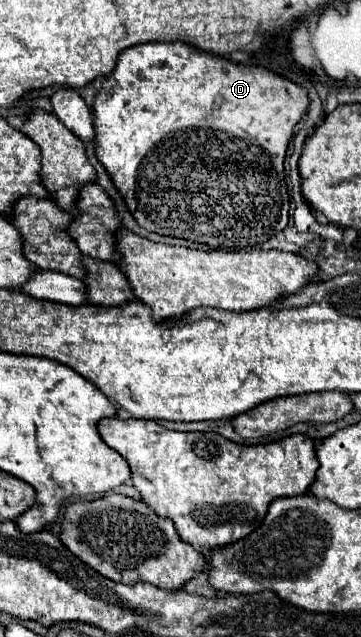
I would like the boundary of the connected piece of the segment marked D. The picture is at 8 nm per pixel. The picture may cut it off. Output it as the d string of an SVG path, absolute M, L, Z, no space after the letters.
M169 42L169 44L137 44L133 48L125 48L119 54L115 70L109 74L109 78L103 84L103 90L95 96L93 102L93 126L95 126L95 144L97 144L97 158L111 174L115 186L119 188L121 196L127 202L127 208L139 222L139 226L163 234L163 236L177 236L191 242L203 242L211 248L227 248L227 250L239 250L239 248L255 248L261 242L277 236L287 222L289 222L289 194L285 186L285 174L283 174L283 158L289 144L289 138L293 136L293 128L301 120L301 116L307 112L309 98L307 90L285 78L279 76L267 68L253 66L253 64L237 64L229 58L221 58L213 52L197 50L195 46L181 44L181 42Z

